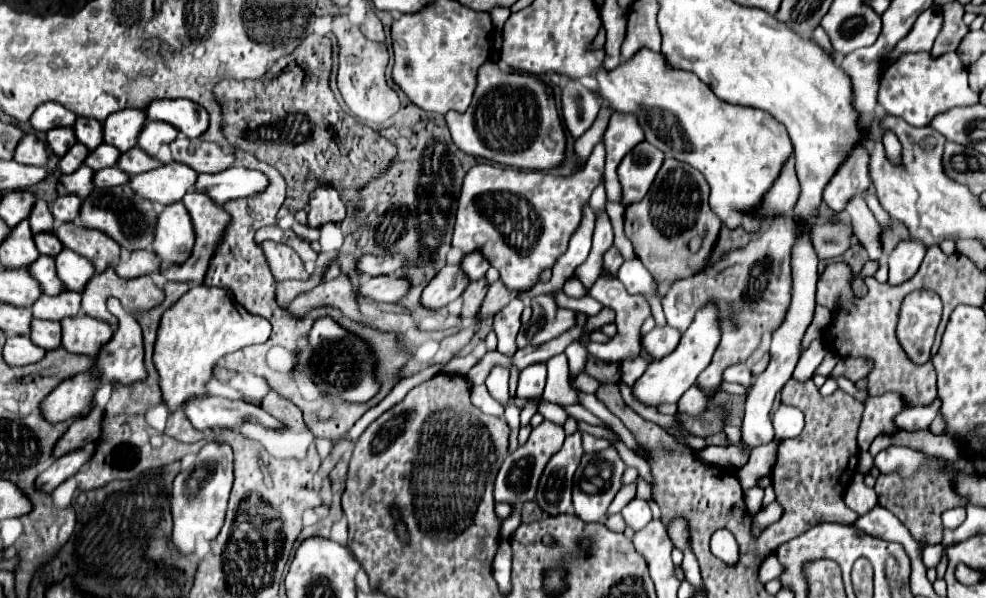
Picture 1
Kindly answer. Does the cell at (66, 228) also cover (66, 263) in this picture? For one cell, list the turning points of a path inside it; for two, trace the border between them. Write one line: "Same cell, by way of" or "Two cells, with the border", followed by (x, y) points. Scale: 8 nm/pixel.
Two cells, with the border (64, 248), (70, 249), (89, 259), (95, 266), (96, 272)

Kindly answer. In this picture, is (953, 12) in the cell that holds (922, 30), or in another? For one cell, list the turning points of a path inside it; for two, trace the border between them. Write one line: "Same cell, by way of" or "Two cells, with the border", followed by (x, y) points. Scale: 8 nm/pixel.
Two cells, with the border (930, 51), (933, 48), (935, 39), (939, 36), (940, 30), (942, 29), (942, 6)

